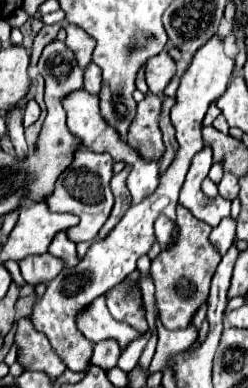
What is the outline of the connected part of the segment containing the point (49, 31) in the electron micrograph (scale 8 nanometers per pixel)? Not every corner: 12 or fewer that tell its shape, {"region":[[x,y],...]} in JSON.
{"region":[[61,22],[43,26],[33,42],[31,66],[37,64],[43,48],[55,40]]}

